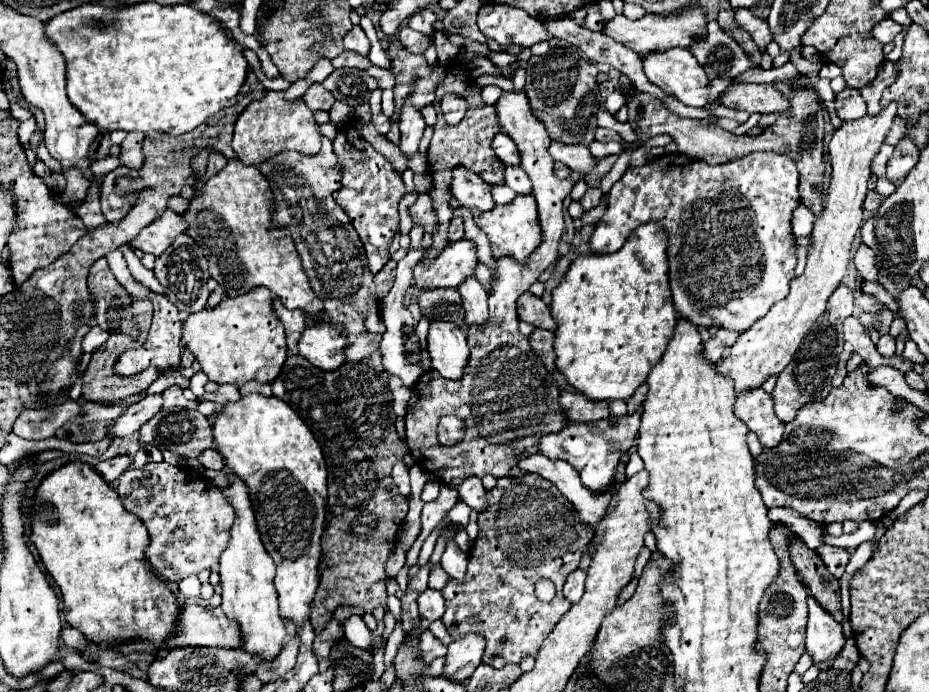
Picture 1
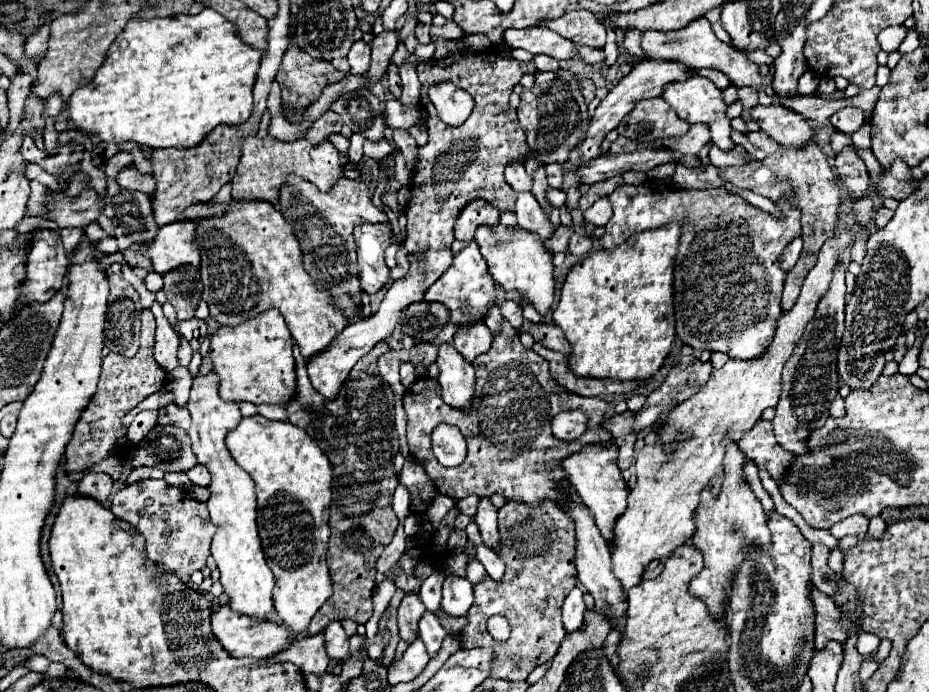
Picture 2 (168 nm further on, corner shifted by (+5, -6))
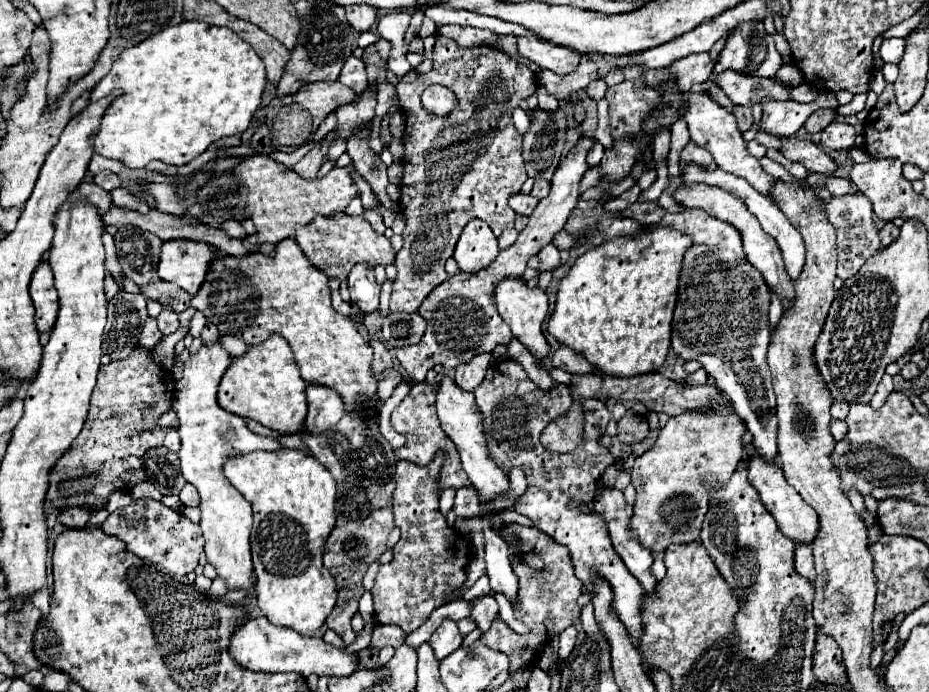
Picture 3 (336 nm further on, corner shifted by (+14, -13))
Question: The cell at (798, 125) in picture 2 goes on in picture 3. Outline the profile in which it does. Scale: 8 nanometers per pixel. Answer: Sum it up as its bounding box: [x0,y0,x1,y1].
[780,137,836,175]

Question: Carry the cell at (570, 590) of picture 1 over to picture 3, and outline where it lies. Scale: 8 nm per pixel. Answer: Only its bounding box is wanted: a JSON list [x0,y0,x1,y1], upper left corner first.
[558,627,578,661]

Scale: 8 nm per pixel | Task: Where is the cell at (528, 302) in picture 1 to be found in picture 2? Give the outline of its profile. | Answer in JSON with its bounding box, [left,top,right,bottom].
[523,322,571,356]

